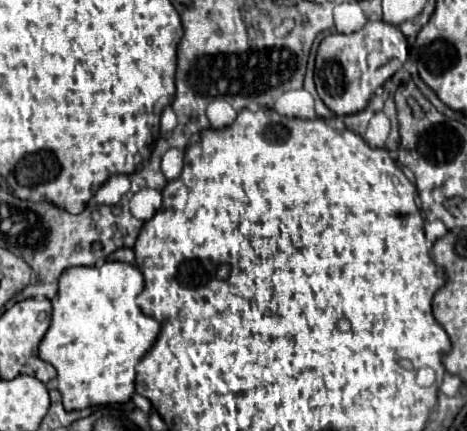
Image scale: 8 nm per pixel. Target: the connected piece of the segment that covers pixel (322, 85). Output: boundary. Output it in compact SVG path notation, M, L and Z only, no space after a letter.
M367 21L363 29L341 35L327 35L315 59L315 85L323 103L339 117L359 113L367 107L371 95L391 79L407 59L407 39L399 27L385 21Z

